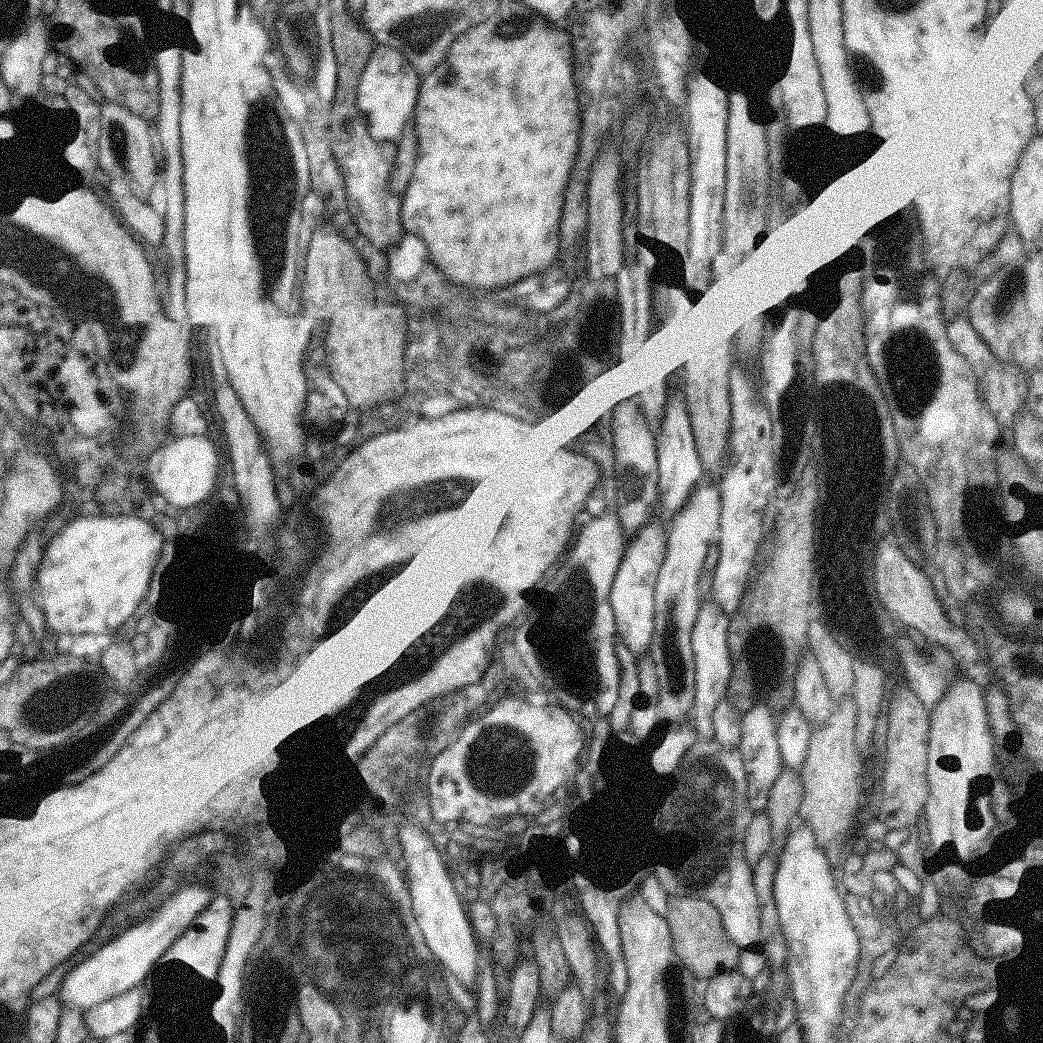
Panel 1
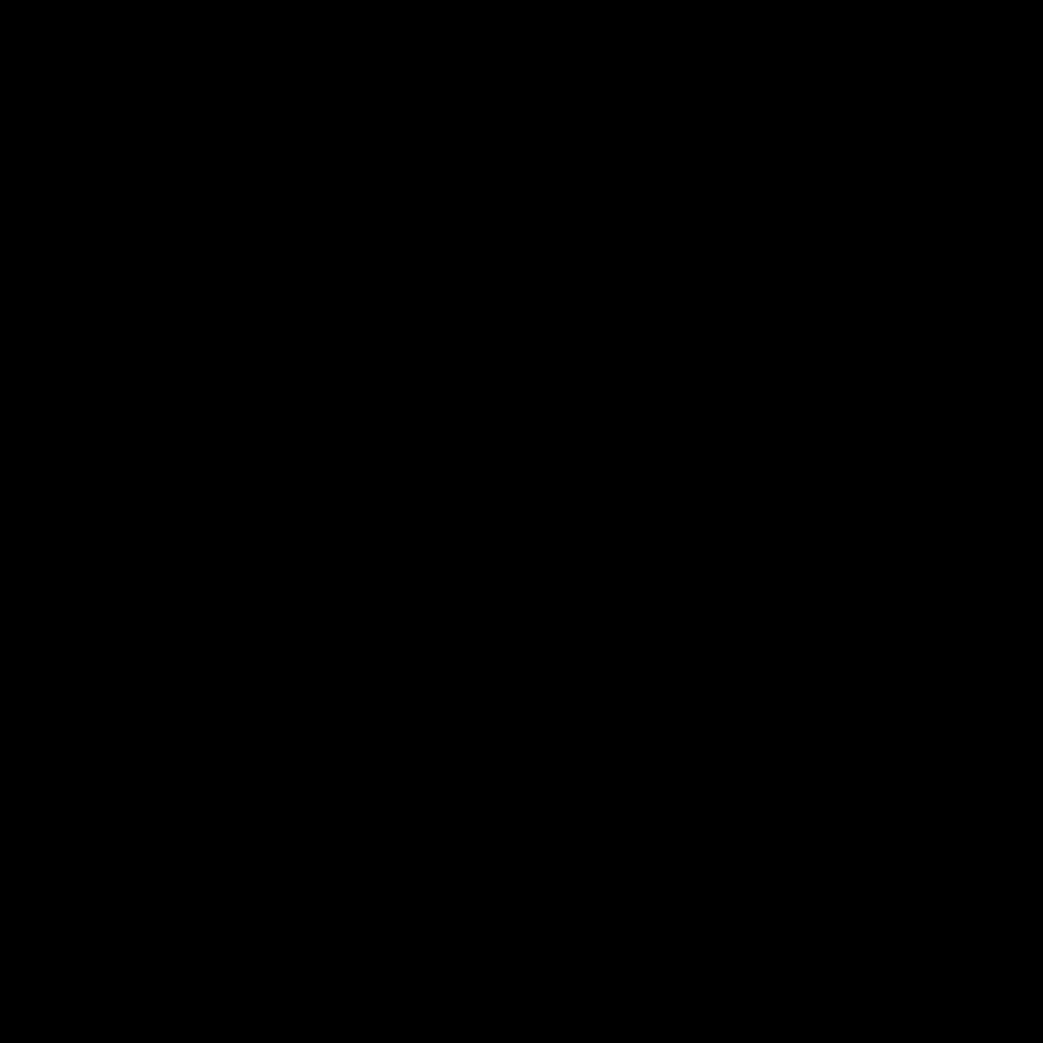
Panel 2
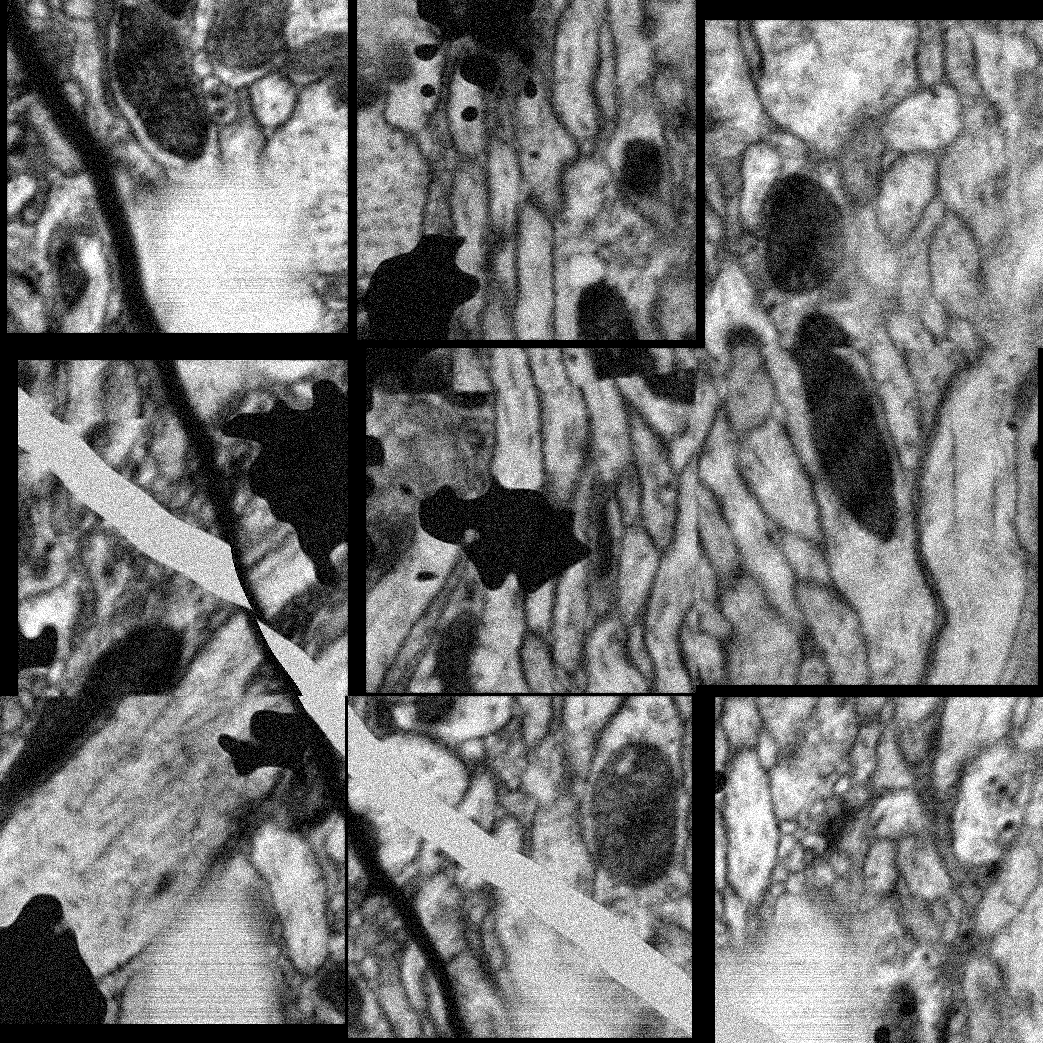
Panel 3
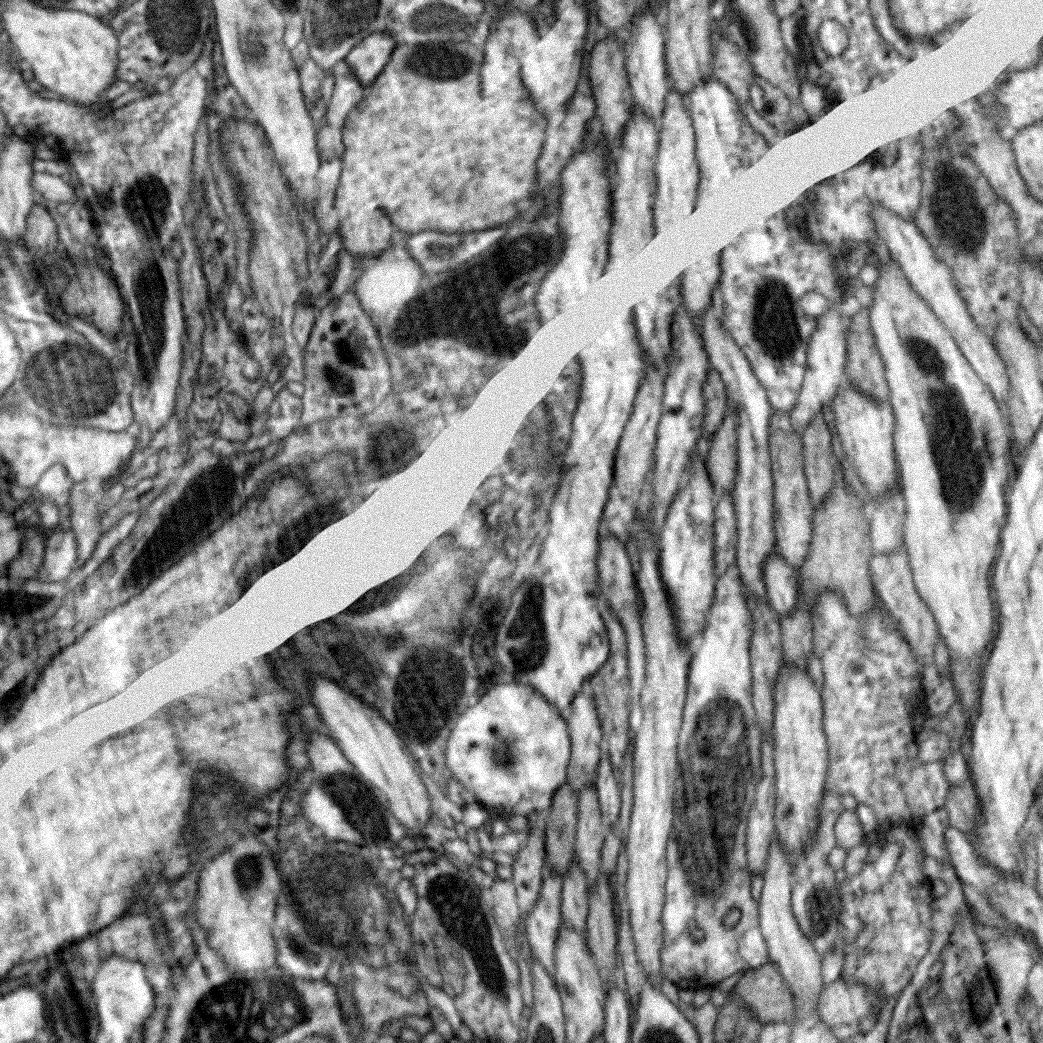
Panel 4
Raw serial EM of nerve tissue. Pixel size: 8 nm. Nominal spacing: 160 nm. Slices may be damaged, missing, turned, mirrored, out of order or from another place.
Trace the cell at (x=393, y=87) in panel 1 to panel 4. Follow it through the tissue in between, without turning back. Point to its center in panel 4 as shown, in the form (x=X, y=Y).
(x=368, y=58)

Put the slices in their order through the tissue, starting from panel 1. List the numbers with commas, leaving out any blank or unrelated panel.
1, 3, 4

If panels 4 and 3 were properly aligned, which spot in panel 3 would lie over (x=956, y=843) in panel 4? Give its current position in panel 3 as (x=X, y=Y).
(x=880, y=869)

